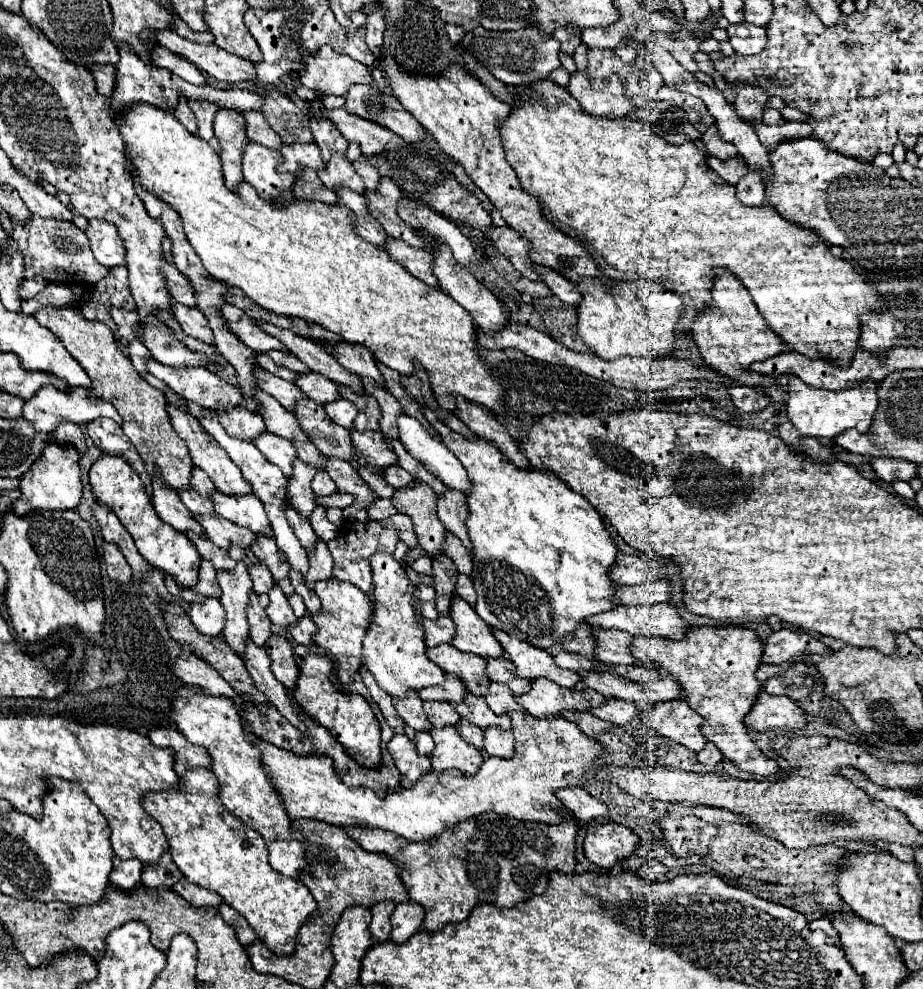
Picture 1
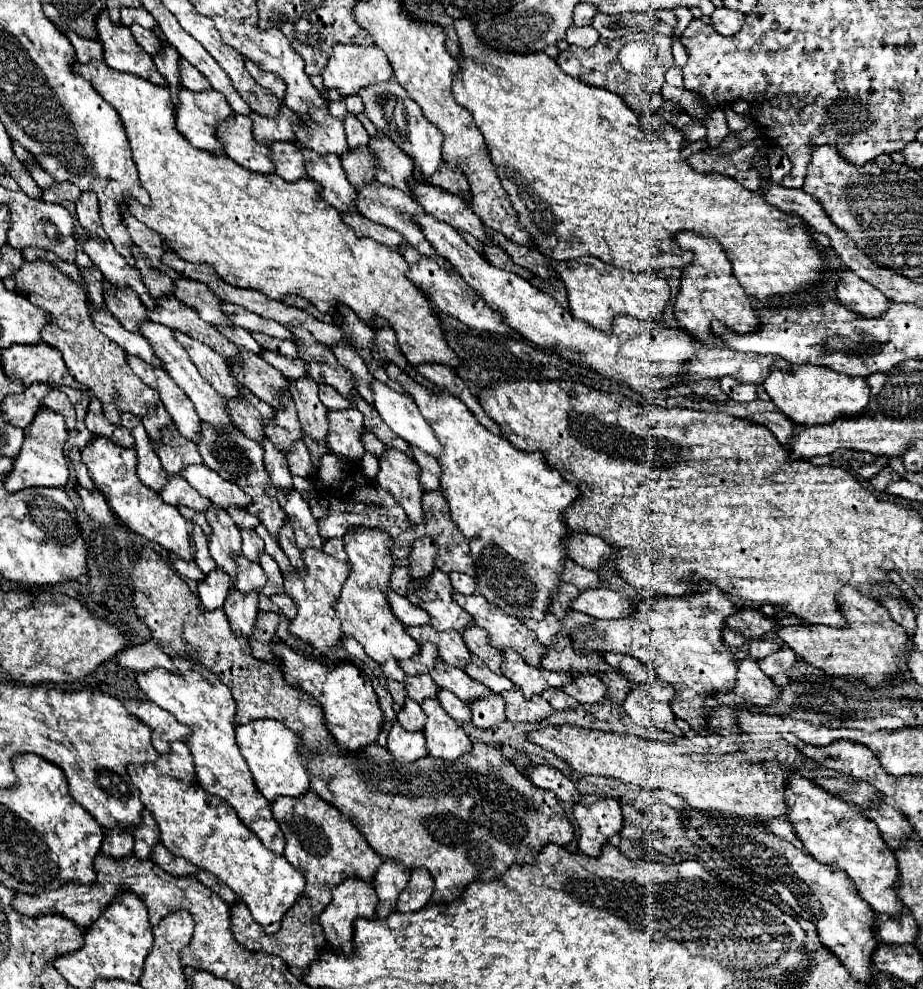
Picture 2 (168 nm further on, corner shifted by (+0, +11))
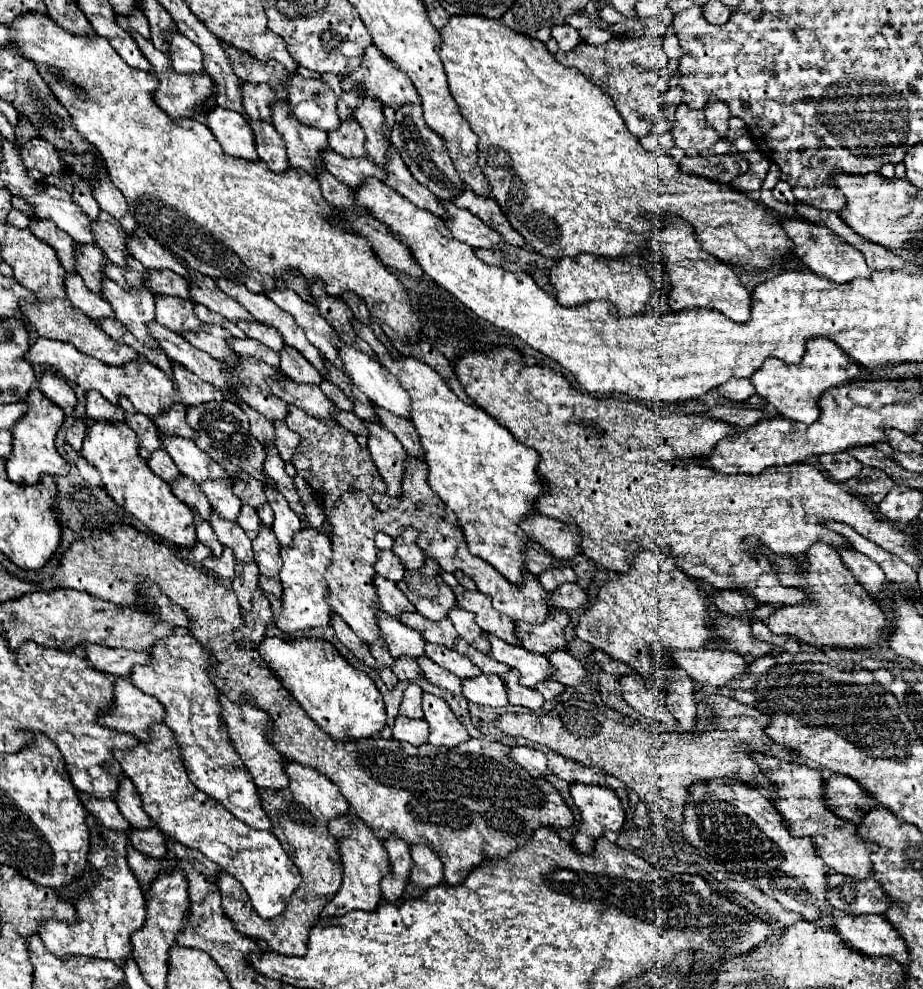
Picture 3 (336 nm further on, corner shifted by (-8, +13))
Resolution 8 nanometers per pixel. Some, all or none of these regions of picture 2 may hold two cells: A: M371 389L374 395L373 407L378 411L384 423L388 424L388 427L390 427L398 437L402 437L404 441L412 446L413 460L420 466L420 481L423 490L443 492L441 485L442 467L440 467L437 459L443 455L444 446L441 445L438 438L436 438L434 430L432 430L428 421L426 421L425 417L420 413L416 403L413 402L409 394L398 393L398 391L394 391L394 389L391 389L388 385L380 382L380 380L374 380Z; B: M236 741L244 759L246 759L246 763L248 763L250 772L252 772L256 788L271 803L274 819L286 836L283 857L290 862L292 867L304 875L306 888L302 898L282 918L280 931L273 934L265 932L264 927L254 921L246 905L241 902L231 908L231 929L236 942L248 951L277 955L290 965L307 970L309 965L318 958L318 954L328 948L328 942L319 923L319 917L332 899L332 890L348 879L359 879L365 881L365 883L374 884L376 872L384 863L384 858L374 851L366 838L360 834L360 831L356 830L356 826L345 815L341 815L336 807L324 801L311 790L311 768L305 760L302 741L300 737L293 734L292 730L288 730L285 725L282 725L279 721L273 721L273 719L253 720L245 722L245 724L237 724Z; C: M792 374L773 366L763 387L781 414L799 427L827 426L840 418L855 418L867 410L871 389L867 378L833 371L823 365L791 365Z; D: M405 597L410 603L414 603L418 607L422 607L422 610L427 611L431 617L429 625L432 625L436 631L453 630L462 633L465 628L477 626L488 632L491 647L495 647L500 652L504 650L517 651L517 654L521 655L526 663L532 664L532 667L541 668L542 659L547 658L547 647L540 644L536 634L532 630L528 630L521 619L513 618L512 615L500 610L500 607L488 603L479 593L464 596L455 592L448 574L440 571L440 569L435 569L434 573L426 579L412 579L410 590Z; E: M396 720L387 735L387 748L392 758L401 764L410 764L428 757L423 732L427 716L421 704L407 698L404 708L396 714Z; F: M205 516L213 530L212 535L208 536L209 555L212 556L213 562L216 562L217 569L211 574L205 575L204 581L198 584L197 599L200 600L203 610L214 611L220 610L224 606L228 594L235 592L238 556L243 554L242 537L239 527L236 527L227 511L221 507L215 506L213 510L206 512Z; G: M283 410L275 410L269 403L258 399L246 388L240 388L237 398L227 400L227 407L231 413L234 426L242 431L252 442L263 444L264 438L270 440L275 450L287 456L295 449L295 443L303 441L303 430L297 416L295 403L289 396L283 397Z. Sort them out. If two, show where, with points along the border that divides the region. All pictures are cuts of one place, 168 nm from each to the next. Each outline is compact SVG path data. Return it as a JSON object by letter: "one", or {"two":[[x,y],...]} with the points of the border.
{"A":{"two":[[412,446],[424,450],[436,459]]},"B":{"two":[[310,790],[295,798],[283,795],[271,803]]},"C":"one","D":{"two":[[455,592],[452,595],[453,598],[471,616],[475,625]]},"E":{"two":[[397,719],[408,730],[420,730],[422,732]]},"F":{"two":[[217,568],[220,568],[228,577],[230,592]]},"G":{"two":[[275,410],[273,415],[264,424],[265,437]]}}

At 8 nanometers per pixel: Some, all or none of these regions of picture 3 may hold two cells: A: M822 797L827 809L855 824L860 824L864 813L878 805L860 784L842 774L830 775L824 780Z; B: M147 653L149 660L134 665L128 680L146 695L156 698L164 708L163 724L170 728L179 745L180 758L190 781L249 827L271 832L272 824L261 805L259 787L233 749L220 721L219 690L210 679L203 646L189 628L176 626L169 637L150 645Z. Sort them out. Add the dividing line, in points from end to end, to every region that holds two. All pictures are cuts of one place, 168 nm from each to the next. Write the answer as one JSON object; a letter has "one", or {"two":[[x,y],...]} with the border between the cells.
{"A":"one","B":"one"}

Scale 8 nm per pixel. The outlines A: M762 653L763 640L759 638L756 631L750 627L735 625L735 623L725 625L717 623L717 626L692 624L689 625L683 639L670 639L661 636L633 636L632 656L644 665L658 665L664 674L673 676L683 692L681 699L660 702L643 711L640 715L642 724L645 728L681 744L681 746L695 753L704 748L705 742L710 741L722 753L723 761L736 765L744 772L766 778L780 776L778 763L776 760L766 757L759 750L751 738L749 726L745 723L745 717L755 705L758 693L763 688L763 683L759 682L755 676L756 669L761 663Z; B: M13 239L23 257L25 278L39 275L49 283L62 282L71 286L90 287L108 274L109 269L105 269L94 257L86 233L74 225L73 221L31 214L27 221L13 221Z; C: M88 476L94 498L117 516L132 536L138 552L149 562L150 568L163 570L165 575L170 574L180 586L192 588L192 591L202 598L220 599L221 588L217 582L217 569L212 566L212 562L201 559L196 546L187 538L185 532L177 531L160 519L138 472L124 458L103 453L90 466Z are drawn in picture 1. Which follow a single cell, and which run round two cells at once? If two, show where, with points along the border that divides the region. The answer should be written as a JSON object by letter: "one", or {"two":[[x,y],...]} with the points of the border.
{"A":{"two":[[681,698],[703,719],[700,730],[707,740]]},"B":"one","C":{"two":[[201,559],[197,570],[197,579],[192,588]]}}

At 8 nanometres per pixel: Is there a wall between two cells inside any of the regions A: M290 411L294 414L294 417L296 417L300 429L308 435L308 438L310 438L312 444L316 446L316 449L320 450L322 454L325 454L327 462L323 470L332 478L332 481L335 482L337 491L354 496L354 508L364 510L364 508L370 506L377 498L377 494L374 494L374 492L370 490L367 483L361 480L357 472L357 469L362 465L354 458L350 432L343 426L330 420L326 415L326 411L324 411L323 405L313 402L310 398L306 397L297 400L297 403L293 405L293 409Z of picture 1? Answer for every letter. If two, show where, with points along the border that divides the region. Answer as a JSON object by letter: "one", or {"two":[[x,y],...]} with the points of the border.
{"A":{"two":[[325,455],[330,454],[342,458],[357,468]]}}

